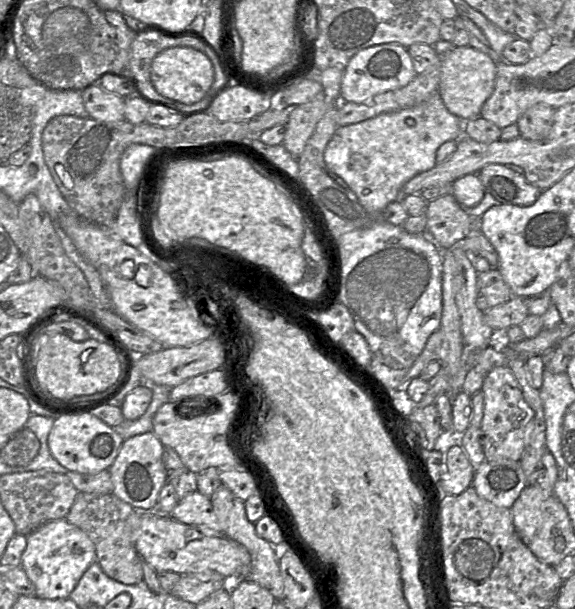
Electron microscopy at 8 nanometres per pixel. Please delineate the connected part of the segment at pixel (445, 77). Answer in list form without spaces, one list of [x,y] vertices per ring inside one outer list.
[[[468,46],[454,47],[441,58],[439,92],[445,107],[463,121],[479,116],[481,107],[494,90],[497,67],[485,53]]]

